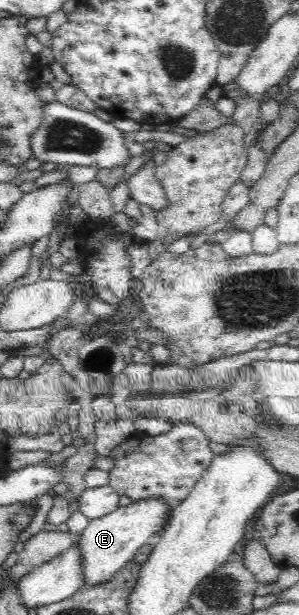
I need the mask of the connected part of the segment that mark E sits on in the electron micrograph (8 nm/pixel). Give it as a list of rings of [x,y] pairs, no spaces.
[[[148,497],[148,499],[132,501],[127,506],[120,506],[116,511],[100,516],[100,519],[93,519],[77,536],[81,559],[83,559],[85,585],[98,585],[108,581],[124,567],[125,563],[132,561],[140,547],[158,537],[168,523],[171,511],[165,499]]]

